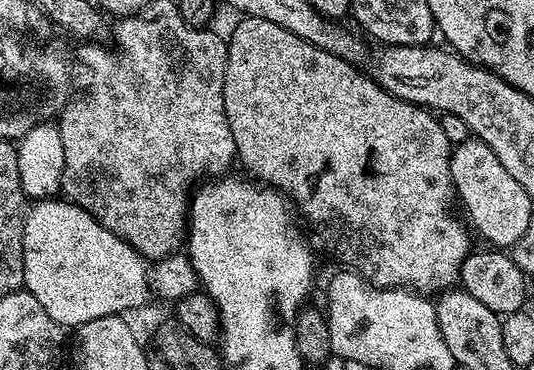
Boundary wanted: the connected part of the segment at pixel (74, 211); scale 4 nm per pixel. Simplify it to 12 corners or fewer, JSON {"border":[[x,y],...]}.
{"border":[[34,201],[24,289],[63,328],[149,298],[146,263],[81,206]]}

